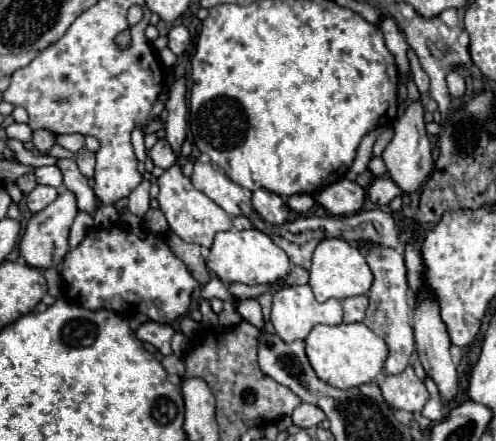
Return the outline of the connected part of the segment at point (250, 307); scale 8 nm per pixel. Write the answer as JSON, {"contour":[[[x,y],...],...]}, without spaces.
{"contour":[[[242,299],[240,305],[238,305],[238,313],[244,317],[244,321],[256,325],[258,329],[264,327],[262,313],[260,313],[260,305],[258,305],[256,299]]]}

